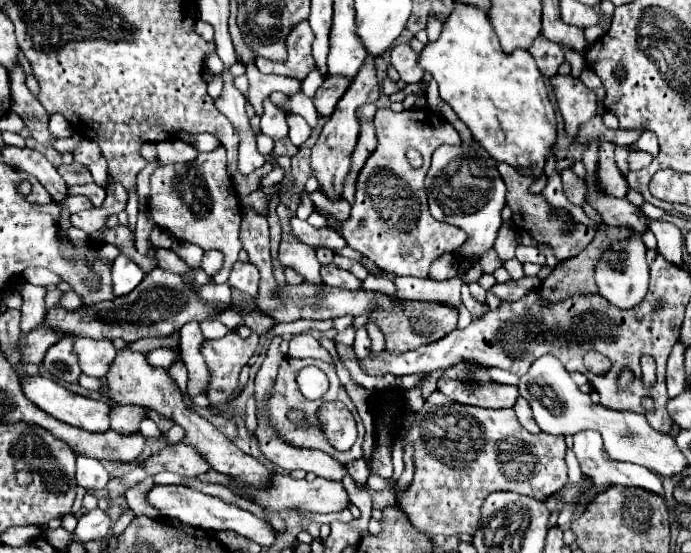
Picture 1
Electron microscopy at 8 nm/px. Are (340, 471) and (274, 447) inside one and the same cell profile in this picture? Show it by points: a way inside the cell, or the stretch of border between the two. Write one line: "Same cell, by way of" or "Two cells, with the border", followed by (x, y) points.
Same cell, by way of (307, 463)

